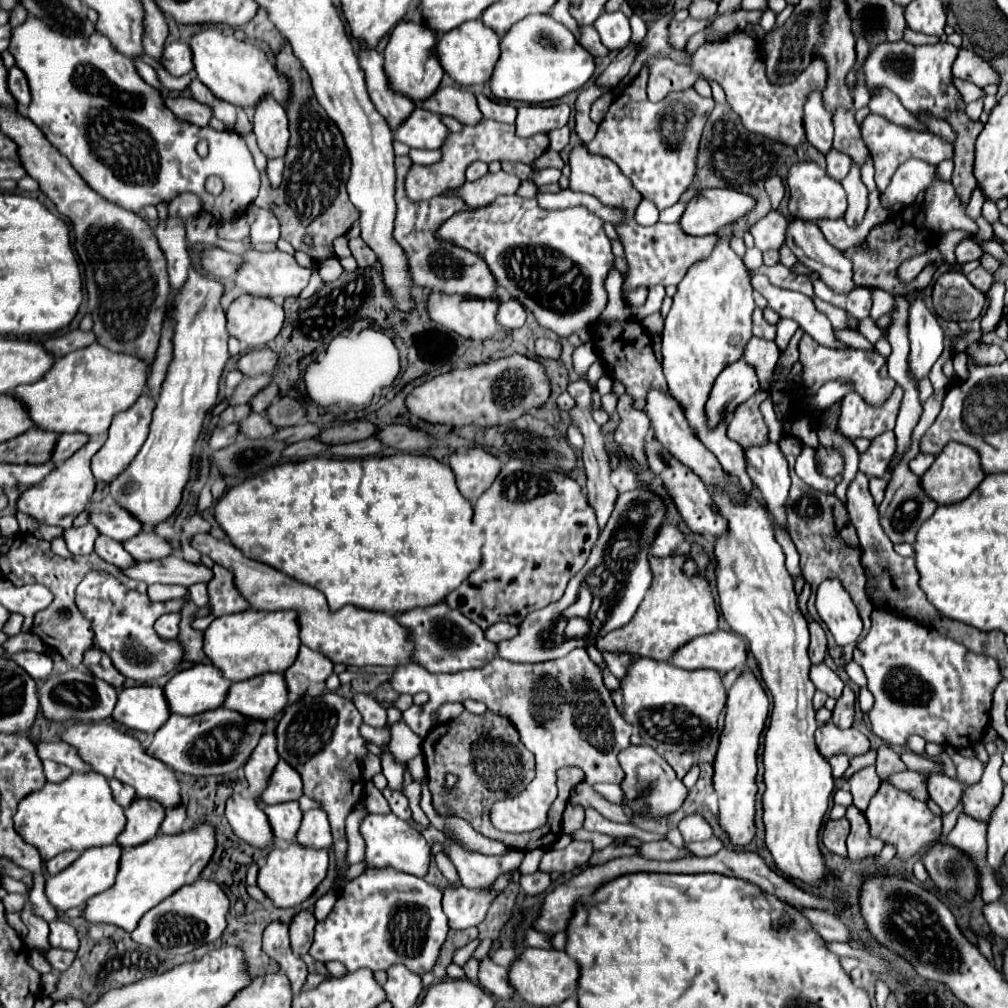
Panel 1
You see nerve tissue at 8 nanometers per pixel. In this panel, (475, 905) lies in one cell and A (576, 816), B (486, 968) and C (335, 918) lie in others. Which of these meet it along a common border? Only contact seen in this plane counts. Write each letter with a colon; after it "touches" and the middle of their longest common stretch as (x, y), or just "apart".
A: apart
B: apart
C: touches (444, 912)

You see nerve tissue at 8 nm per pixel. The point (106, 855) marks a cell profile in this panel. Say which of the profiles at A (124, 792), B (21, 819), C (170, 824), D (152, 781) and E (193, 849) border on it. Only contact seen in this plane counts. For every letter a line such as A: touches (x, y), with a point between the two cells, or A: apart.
A: apart
B: touches (98, 846)
C: apart
D: apart
E: touches (109, 886)

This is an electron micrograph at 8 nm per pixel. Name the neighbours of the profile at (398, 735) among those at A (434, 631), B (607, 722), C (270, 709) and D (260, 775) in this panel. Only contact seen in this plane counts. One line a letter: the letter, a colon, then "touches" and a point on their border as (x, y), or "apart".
A: apart
B: touches (411, 729)
C: apart
D: apart

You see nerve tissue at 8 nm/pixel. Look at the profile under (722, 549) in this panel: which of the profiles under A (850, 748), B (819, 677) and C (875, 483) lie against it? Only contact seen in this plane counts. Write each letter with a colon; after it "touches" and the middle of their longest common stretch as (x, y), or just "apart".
A: touches (816, 745)
B: touches (810, 677)
C: apart

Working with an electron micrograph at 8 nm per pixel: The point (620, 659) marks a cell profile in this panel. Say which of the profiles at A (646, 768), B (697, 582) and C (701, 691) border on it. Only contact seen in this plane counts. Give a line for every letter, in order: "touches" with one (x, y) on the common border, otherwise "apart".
A: apart
B: touches (620, 651)
C: touches (628, 669)

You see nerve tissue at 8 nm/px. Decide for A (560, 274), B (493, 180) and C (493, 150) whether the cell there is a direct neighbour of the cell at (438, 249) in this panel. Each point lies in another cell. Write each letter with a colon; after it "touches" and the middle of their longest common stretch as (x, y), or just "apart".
A: touches (464, 247)
B: touches (464, 199)
C: touches (413, 198)

